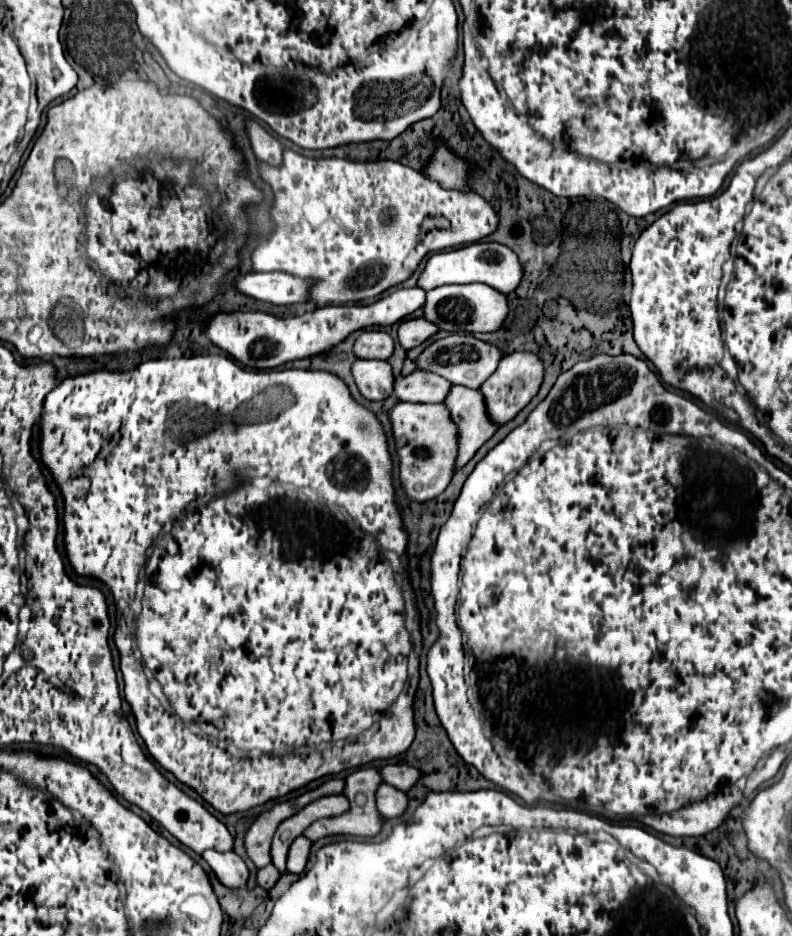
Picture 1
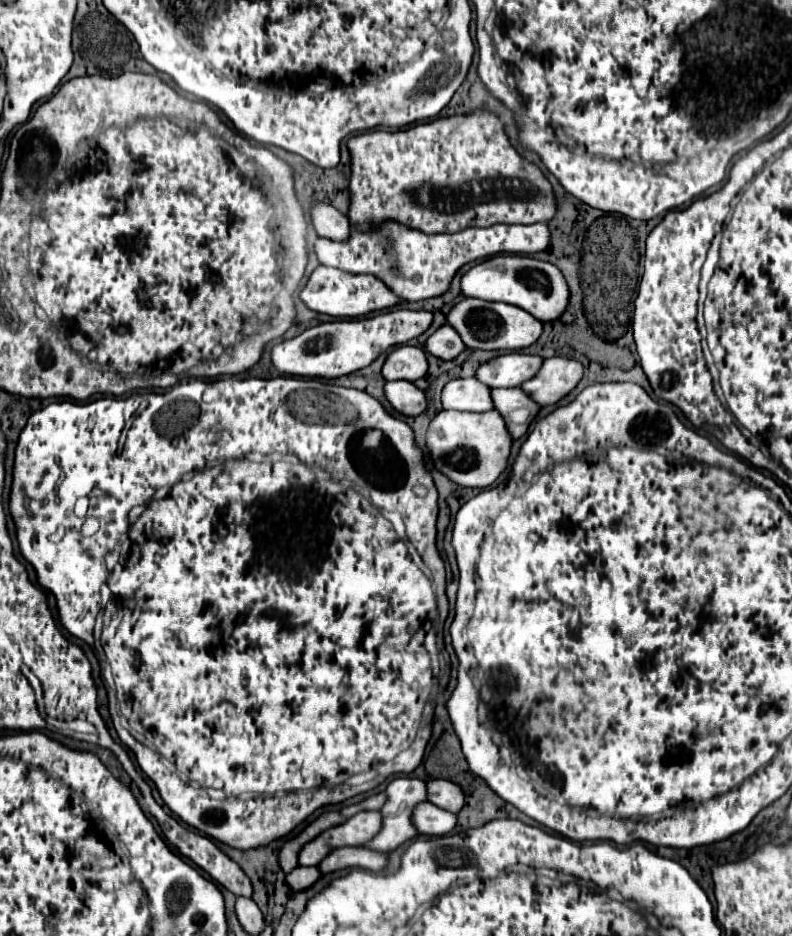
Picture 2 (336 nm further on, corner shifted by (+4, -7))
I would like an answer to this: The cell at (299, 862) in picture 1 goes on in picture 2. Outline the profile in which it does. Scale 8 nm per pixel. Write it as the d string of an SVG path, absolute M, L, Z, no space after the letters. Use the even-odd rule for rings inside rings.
M338 847L330 851L320 863L320 873L332 873L346 867L364 867L370 871L378 871L386 865L386 855L370 851L366 847Z

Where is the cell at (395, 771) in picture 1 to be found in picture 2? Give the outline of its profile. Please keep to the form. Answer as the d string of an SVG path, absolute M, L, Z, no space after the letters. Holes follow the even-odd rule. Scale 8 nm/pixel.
M432 779L426 783L428 801L440 809L450 813L458 813L462 809L462 789L446 779Z

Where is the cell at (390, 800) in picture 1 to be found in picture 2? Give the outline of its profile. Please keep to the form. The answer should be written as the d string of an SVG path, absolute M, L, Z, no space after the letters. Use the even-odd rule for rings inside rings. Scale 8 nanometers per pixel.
M428 801L418 803L412 811L412 825L422 835L446 835L456 825L456 815L448 813Z

